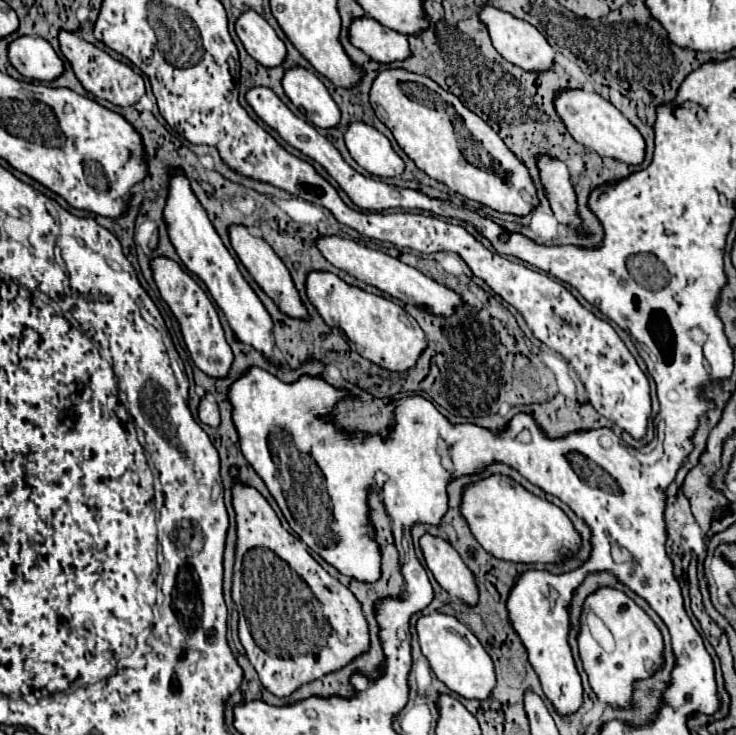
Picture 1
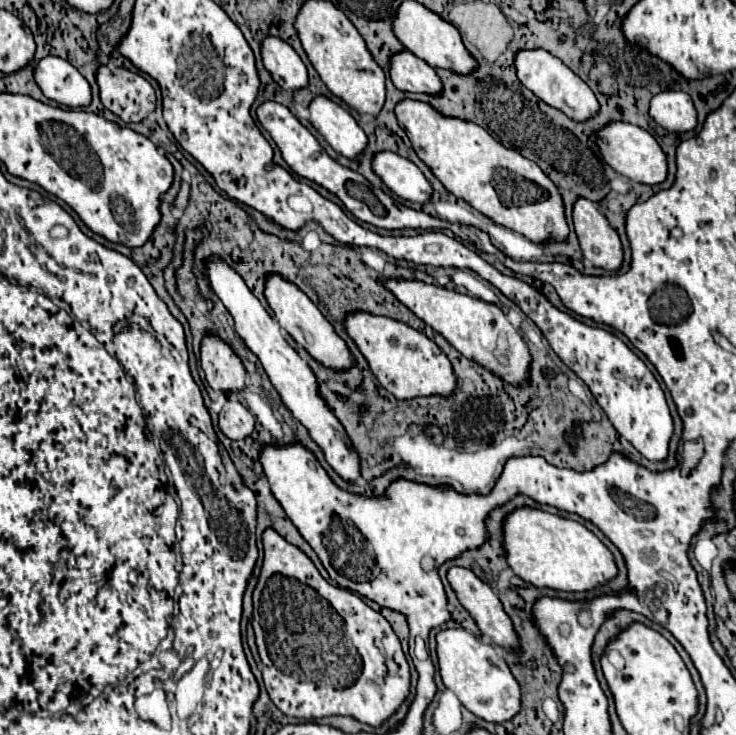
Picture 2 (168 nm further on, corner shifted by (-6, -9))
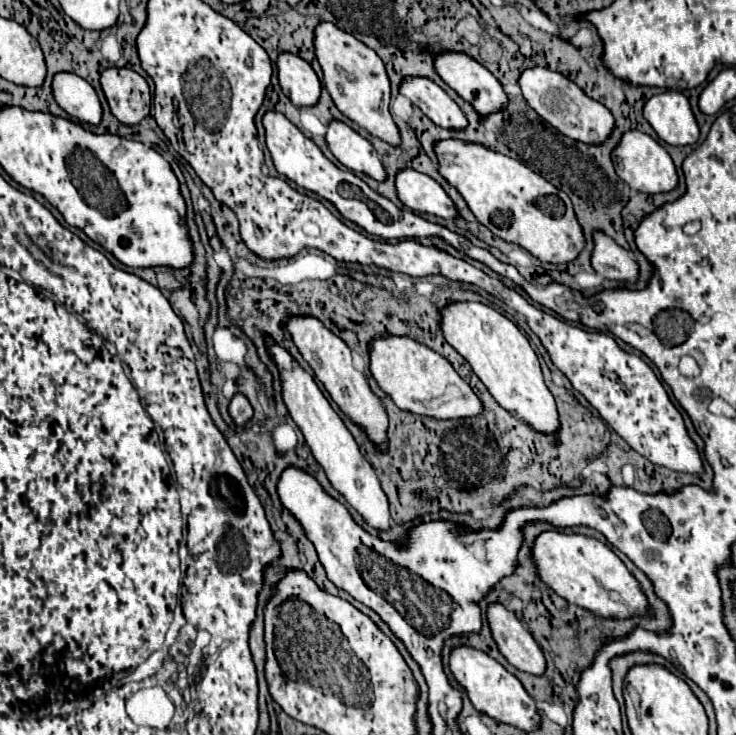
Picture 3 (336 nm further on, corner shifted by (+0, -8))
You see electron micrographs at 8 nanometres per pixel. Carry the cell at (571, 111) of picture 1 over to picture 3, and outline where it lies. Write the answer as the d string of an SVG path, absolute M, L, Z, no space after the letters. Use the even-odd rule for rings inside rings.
M640 131L624 133L622 141L618 143L618 147L612 153L612 159L616 165L618 177L624 179L638 193L648 193L648 195L668 193L668 191L674 191L678 187L678 173L676 173L672 157L650 135L644 135Z

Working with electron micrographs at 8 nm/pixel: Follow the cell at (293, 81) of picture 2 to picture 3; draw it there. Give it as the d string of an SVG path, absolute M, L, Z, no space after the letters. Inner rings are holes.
M282 53L278 57L278 79L284 95L296 107L314 107L318 103L322 83L308 61L292 53Z

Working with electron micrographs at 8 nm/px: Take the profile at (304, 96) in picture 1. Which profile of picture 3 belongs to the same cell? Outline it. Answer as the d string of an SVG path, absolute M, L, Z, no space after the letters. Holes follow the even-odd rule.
M332 121L328 125L326 135L328 147L334 153L334 157L348 169L356 173L364 173L376 181L386 181L386 169L372 147L370 141L366 141L362 135L358 135L352 127L348 127L342 121Z

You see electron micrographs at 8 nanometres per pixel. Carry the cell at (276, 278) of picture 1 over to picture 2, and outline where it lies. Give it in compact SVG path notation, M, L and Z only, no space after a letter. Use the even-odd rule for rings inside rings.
M270 272L266 274L266 284L264 284L264 296L270 304L270 308L274 310L274 316L278 320L278 324L302 346L308 350L308 354L318 360L324 366L330 366L334 370L346 370L350 368L352 356L348 352L348 346L344 344L344 340L334 332L332 324L322 316L322 312L316 308L316 304L312 304L312 300L292 282L288 282L284 276Z

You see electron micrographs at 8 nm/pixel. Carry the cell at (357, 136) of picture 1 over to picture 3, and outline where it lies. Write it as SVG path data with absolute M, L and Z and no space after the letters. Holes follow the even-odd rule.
M404 169L396 175L400 201L414 213L428 213L444 219L456 219L458 211L446 191L428 175L414 169Z

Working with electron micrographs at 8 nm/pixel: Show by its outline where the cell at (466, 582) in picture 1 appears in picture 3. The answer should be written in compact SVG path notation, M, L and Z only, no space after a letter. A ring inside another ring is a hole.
M492 603L488 607L488 623L492 629L492 635L498 643L500 653L512 663L516 669L532 673L532 675L544 675L546 671L546 659L526 625L504 605Z

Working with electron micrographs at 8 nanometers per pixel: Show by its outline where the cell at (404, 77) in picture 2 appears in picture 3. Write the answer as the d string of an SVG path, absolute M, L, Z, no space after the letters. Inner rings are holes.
M404 79L400 93L410 99L434 125L462 131L468 127L468 119L462 109L430 79Z

